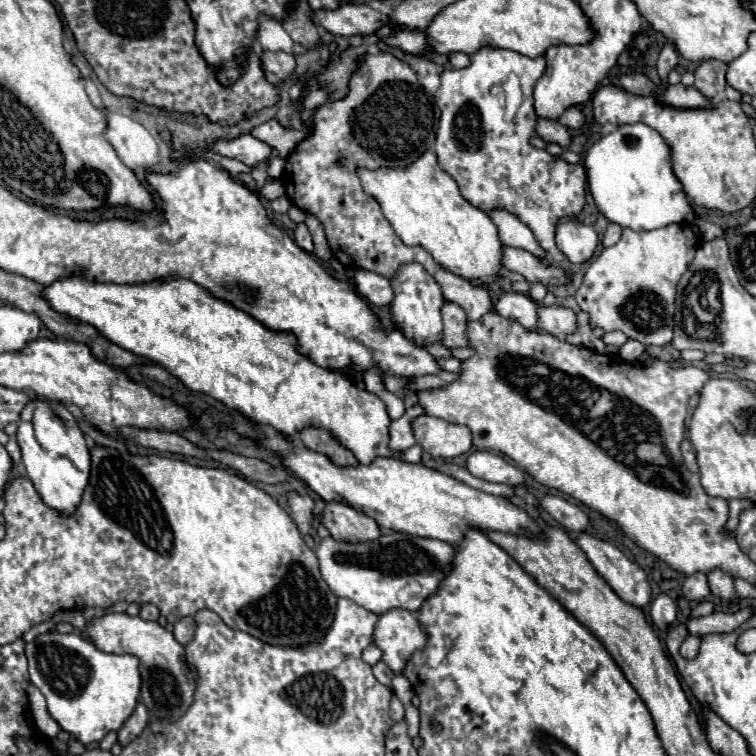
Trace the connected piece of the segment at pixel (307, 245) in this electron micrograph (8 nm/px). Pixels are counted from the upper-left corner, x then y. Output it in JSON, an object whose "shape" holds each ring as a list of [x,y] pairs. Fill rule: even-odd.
{"shape":[[[300,222],[300,224],[296,226],[296,230],[294,230],[294,240],[296,240],[296,244],[298,244],[302,250],[306,250],[306,252],[312,252],[312,250],[314,250],[310,232],[308,232],[308,228],[306,228],[304,222]]]}

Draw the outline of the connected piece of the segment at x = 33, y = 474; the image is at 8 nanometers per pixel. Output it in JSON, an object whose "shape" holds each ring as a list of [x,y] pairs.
{"shape":[[[32,400],[24,412],[20,414],[20,424],[16,430],[16,442],[22,450],[22,462],[26,466],[26,474],[32,480],[34,488],[38,490],[38,494],[42,496],[42,500],[62,512],[62,514],[72,514],[76,510],[76,506],[80,504],[82,492],[88,484],[88,476],[90,476],[90,452],[88,448],[68,448],[68,452],[48,452],[48,448],[44,448],[44,444],[40,444],[40,440],[36,440],[36,430],[32,424],[32,416],[36,410],[36,400]]]}

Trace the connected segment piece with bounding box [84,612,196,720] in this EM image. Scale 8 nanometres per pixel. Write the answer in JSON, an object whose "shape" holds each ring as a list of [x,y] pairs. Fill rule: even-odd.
{"shape":[[[110,612],[100,618],[92,618],[86,624],[84,636],[102,652],[134,654],[140,660],[140,700],[146,704],[152,716],[178,720],[190,708],[196,688],[196,672],[188,666],[184,658],[184,646],[158,622],[142,620],[140,616],[128,616],[126,612]]]}

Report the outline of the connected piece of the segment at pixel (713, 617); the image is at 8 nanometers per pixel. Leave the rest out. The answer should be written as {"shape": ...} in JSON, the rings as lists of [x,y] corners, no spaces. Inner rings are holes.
{"shape":[[[742,608],[736,614],[724,614],[724,612],[714,612],[702,618],[694,620],[694,628],[698,636],[706,636],[706,634],[720,634],[720,632],[732,632],[736,630],[740,624],[744,624],[748,618],[752,616],[750,608]]]}

